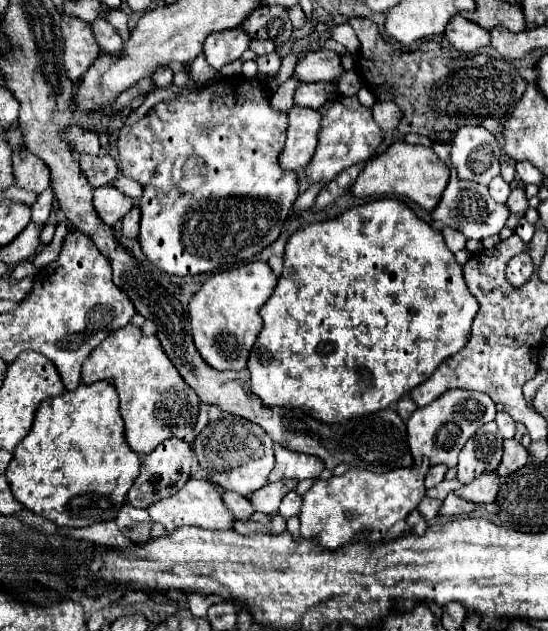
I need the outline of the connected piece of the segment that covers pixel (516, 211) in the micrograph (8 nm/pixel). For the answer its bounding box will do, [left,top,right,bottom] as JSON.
[507,187,527,229]

